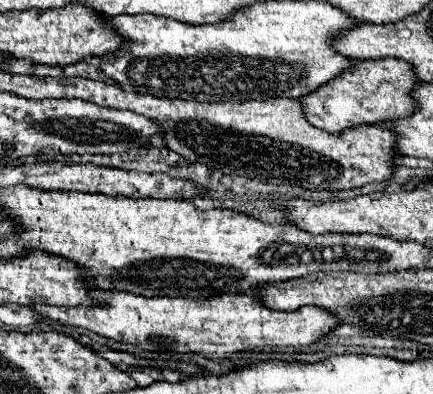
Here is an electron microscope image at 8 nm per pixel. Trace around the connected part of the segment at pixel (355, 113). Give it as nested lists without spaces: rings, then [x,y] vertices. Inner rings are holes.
[[[361,59],[353,67],[299,99],[305,119],[325,131],[337,133],[349,127],[373,125],[409,115],[415,109],[409,93],[417,83],[413,69],[401,59]]]

